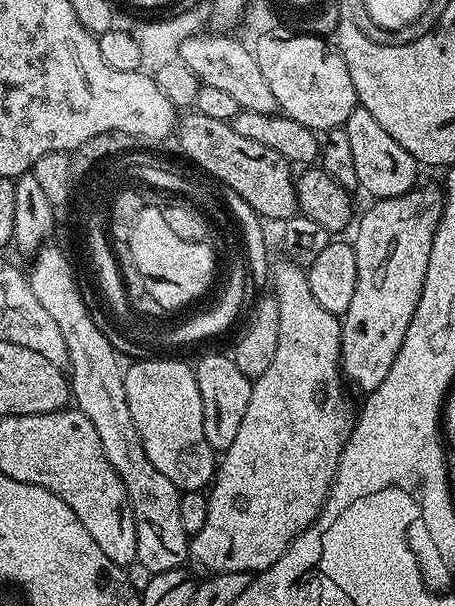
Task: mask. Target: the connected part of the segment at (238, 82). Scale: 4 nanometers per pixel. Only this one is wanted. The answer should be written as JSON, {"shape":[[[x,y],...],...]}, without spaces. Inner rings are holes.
{"shape":[[[202,31],[197,36],[185,39],[179,59],[187,63],[191,71],[195,71],[202,85],[220,87],[224,92],[231,94],[235,98],[235,103],[239,103],[241,110],[278,112],[275,94],[271,92],[267,79],[263,79],[263,71],[259,71],[256,52],[233,37],[216,37],[215,34],[208,32]]]}

